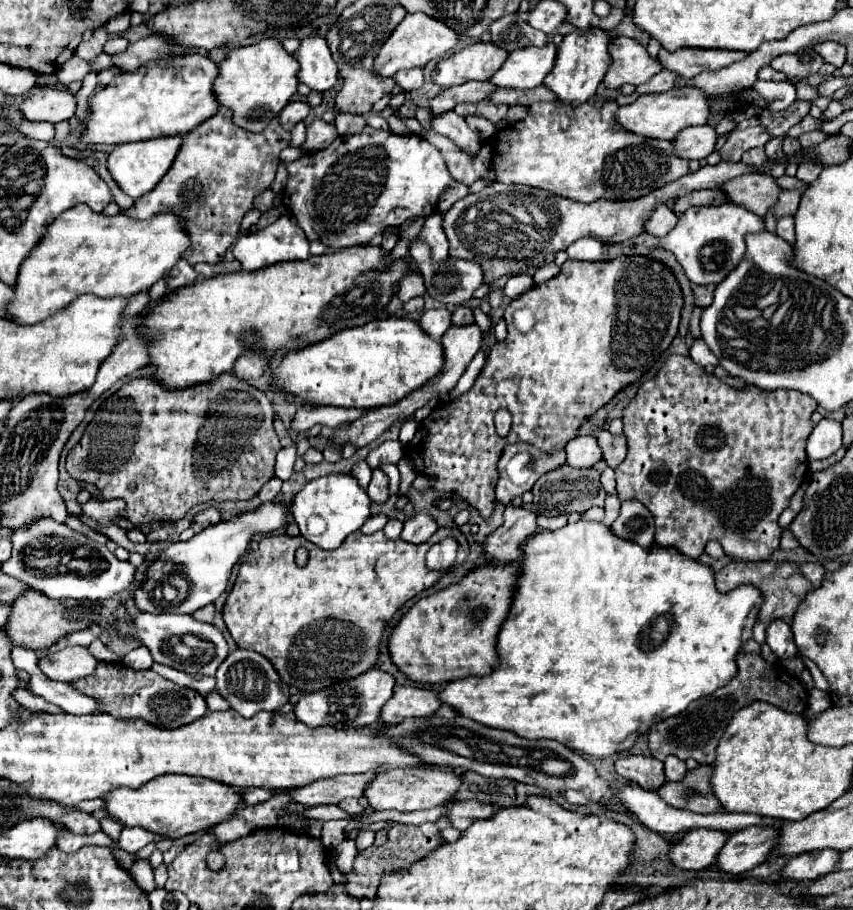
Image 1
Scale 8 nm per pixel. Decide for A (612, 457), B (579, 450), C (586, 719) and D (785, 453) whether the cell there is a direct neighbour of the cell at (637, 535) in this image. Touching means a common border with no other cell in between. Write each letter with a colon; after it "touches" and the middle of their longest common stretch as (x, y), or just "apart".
A: apart
B: apart
C: touches (630, 541)
D: touches (649, 511)

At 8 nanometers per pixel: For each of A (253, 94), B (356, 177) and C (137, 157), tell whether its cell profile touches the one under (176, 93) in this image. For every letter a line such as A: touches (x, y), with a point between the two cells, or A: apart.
A: touches (212, 87)
B: apart
C: touches (148, 139)

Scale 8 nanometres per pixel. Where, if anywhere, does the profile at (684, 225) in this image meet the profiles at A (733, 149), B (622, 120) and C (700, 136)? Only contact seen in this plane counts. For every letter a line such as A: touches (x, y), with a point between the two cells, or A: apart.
A: apart
B: apart
C: apart

